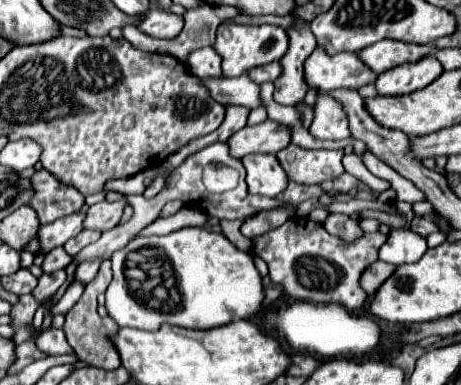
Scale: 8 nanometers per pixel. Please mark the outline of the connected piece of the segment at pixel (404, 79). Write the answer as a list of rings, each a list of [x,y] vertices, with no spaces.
[[[426,56],[414,64],[402,64],[380,74],[376,90],[380,96],[406,96],[432,84],[442,72],[442,64],[434,56]]]

